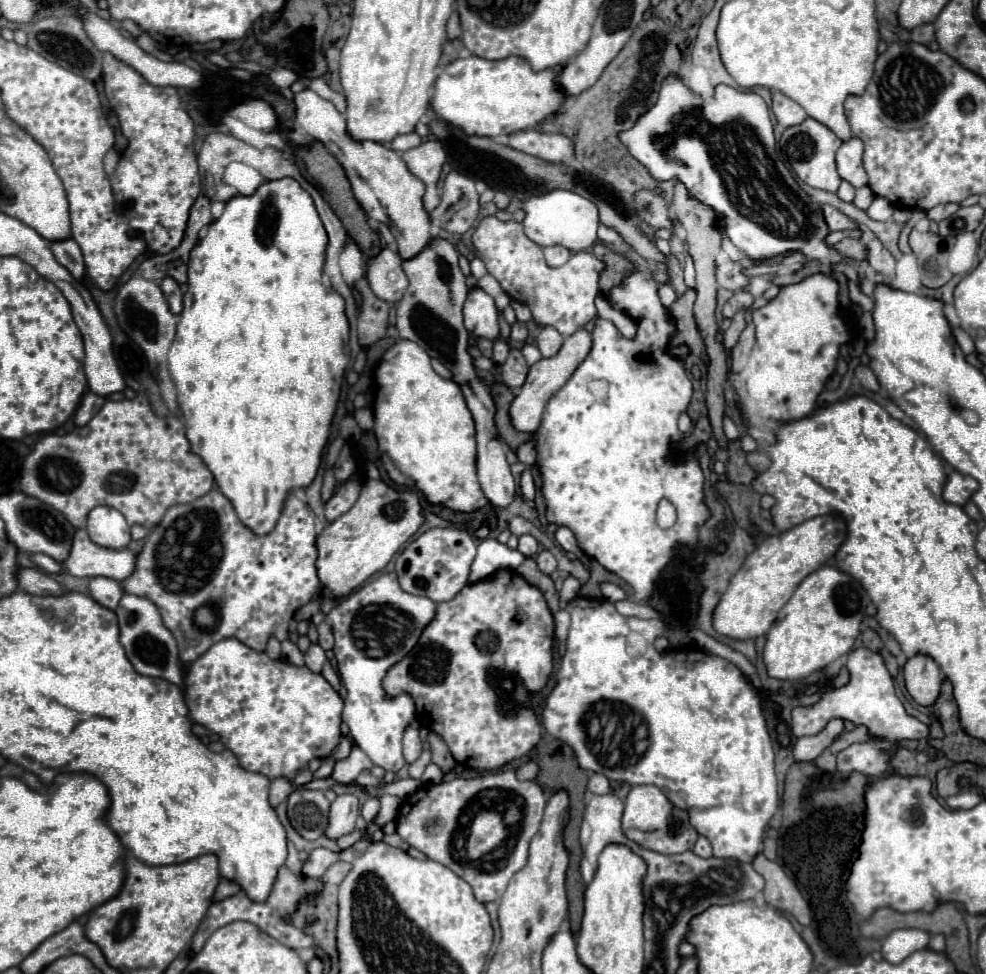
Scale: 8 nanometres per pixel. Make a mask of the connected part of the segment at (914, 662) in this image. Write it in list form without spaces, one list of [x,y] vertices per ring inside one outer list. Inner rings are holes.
[[[918,653],[904,663],[904,681],[916,703],[928,707],[938,699],[944,675],[932,657]]]

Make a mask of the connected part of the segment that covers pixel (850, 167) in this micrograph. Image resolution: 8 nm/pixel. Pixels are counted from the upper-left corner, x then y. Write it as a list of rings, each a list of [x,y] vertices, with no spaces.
[[[852,137],[850,141],[844,141],[836,153],[840,177],[852,183],[854,187],[868,185],[868,175],[862,167],[862,151],[864,151],[862,141],[858,137]]]

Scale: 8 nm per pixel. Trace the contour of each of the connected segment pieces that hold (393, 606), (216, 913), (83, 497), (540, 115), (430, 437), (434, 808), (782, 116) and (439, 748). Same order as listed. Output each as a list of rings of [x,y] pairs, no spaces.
[[[384,573],[374,581],[364,583],[350,595],[342,597],[328,613],[336,639],[334,655],[338,661],[338,673],[348,691],[342,721],[350,727],[354,741],[372,763],[386,771],[400,771],[406,763],[402,757],[402,733],[414,719],[414,701],[410,695],[408,701],[388,701],[382,681],[386,671],[414,649],[434,615],[436,603],[428,597],[402,591],[396,573]]]
[[[282,867],[280,873],[278,873],[274,891],[270,893],[268,901],[264,901],[264,903],[254,903],[254,901],[248,899],[248,895],[246,895],[244,891],[240,891],[240,893],[236,893],[236,895],[232,895],[232,897],[220,901],[220,903],[212,903],[210,909],[208,909],[208,913],[206,913],[206,919],[200,923],[200,927],[198,927],[196,935],[194,935],[190,947],[192,947],[194,953],[198,953],[198,951],[204,947],[206,939],[208,939],[216,929],[224,927],[224,925],[228,925],[228,923],[232,923],[232,921],[248,921],[248,923],[254,923],[258,929],[262,929],[264,933],[268,933],[270,937],[274,937],[276,941],[280,941],[282,945],[286,945],[286,947],[290,947],[290,949],[306,949],[306,947],[312,947],[312,945],[314,945],[312,937],[306,935],[304,931],[296,929],[294,925],[290,925],[290,923],[286,921],[286,917],[296,909],[298,901],[300,901],[306,893],[320,891],[320,889],[322,889],[322,881],[320,881],[320,879],[298,877],[298,875],[294,875],[288,867]]]
[[[146,395],[136,399],[112,401],[108,399],[98,415],[84,427],[68,435],[46,435],[42,437],[34,451],[24,459],[20,491],[40,499],[42,503],[58,509],[76,527],[86,527],[86,517],[94,505],[108,505],[118,509],[130,525],[138,523],[144,527],[154,527],[166,513],[170,505],[190,503],[206,495],[214,485],[214,475],[202,463],[202,459],[192,453],[190,441],[186,439],[184,421],[180,417],[156,417],[150,409]]]
[[[472,55],[468,59],[456,59],[444,67],[434,83],[432,109],[446,123],[478,137],[498,137],[534,129],[566,99],[566,95],[554,85],[558,73],[560,67],[534,73],[530,63],[522,57],[488,61]]]
[[[398,341],[382,355],[374,369],[372,411],[378,449],[384,455],[387,475],[394,484],[407,486],[412,480],[430,503],[446,505],[454,511],[476,511],[488,503],[476,479],[476,429],[466,399],[462,397],[462,389],[458,389],[458,383],[442,379],[432,369],[428,353],[420,345],[414,345],[414,341]]]
[[[496,771],[476,779],[456,777],[438,785],[424,785],[414,795],[406,797],[400,807],[396,833],[406,839],[410,847],[416,847],[428,859],[442,863],[462,877],[472,887],[474,897],[480,903],[488,903],[498,901],[506,891],[510,877],[526,865],[528,843],[540,827],[544,807],[546,799],[540,785],[536,781],[520,781],[514,771]]]
[[[774,93],[772,95],[772,111],[776,115],[776,121],[786,129],[786,127],[794,127],[794,125],[800,125],[808,113],[792,99],[788,99],[786,95],[782,93]]]
[[[434,731],[428,733],[428,743],[430,743],[430,751],[432,751],[432,763],[438,765],[444,773],[452,771],[452,767],[456,765],[456,761],[454,761],[454,757],[450,755],[446,743],[444,743]]]

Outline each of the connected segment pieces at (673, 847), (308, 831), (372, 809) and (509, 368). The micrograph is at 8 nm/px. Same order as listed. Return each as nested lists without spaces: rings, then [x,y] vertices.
[[[636,785],[630,789],[626,803],[624,803],[622,829],[630,841],[642,845],[644,849],[658,851],[664,855],[684,853],[692,849],[698,839],[696,829],[688,821],[688,813],[684,809],[674,807],[656,785]]]
[[[294,791],[288,797],[288,819],[304,839],[318,839],[328,827],[330,801],[322,791]]]
[[[370,797],[370,799],[362,805],[362,817],[366,819],[366,823],[370,823],[370,821],[376,817],[378,809],[380,809],[380,803],[378,803],[376,797]]]
[[[510,347],[510,355],[506,359],[506,363],[502,365],[502,381],[510,387],[510,389],[518,389],[528,375],[528,363],[524,359],[524,355],[520,353],[520,349]]]

